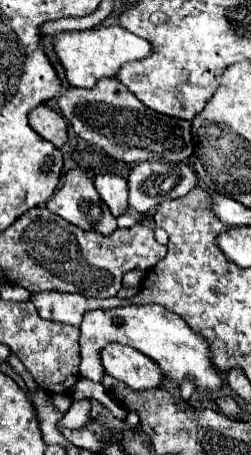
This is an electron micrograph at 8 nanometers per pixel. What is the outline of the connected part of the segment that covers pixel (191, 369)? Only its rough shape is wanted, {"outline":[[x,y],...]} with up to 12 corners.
{"outline":[[161,305],[87,311],[81,377],[102,381],[113,341],[169,379],[217,391],[207,341]]}

